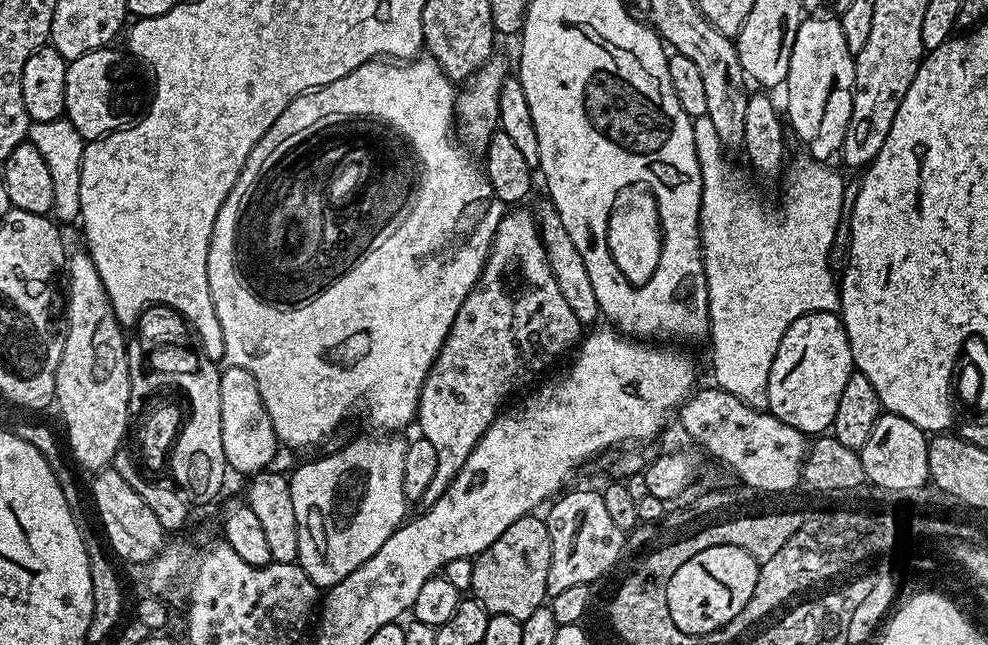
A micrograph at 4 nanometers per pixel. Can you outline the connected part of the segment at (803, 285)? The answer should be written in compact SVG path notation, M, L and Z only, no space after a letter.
M700 118L692 125L694 130L694 142L698 162L702 170L702 198L700 199L700 246L704 250L704 273L706 274L706 286L708 287L708 328L710 336L712 332L712 372L716 375L715 387L734 394L742 402L753 406L764 406L768 402L768 379L770 378L770 366L774 366L774 354L778 354L778 346L786 334L788 327L798 318L802 318L808 312L836 312L840 307L840 293L838 291L838 280L831 266L828 265L828 255L834 236L838 232L841 221L845 219L843 210L843 194L846 180L843 180L836 172L831 172L827 163L813 160L807 154L801 154L796 161L789 163L786 168L788 181L784 184L784 217L768 216L760 196L728 165L726 149L714 131L714 122L707 118Z

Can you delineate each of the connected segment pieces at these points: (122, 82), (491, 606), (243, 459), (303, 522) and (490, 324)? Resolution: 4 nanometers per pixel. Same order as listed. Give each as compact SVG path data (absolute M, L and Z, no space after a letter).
M116 46L87 52L69 63L64 110L74 130L78 130L85 141L99 140L110 132L127 128L141 115L146 96L140 93L140 72L136 67L137 61L127 51L119 52Z
M529 514L518 518L486 550L482 550L472 561L474 582L471 595L485 610L493 615L506 614L521 621L530 618L549 595L548 575L550 574L550 530L539 515Z
M227 365L225 371L217 379L222 413L222 446L223 454L229 469L245 476L255 475L267 469L280 448L269 412L261 400L257 382L248 370L242 367Z
M384 434L381 440L371 440L368 436L360 436L357 440L349 442L345 448L340 448L337 452L332 452L329 456L324 456L321 460L312 460L309 464L304 464L296 473L288 476L288 485L290 486L290 498L294 501L294 522L298 522L298 554L297 561L301 568L306 570L306 574L316 584L317 589L327 590L338 582L342 582L342 578L346 578L346 574L354 574L354 570L358 570L358 566L362 566L362 562L366 562L370 558L374 558L374 554L378 554L378 550L382 550L382 542L386 542L386 538L390 538L390 534L394 534L401 524L405 523L406 517L409 515L409 501L404 498L402 490L402 462L404 461L404 445L405 441L395 440L395 435Z
M516 206L501 215L480 279L462 302L450 326L446 342L438 358L432 363L432 369L422 386L422 394L416 407L419 435L430 442L430 446L434 446L434 451L438 453L438 467L434 469L434 478L430 481L430 486L426 486L422 497L425 505L438 502L458 470L466 466L466 458L470 458L482 434L486 434L488 427L496 421L505 407L504 399L514 395L519 388L527 389L527 384L539 372L546 371L559 356L566 355L568 351L571 353L581 339L581 322L574 318L574 310L566 306L566 298L562 298L562 293L558 291L558 282L554 282L554 274L548 265L535 215L526 209L524 206Z

